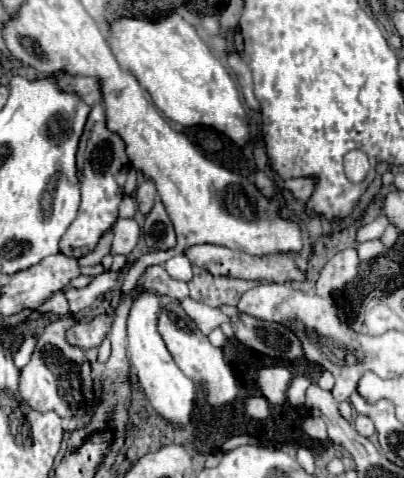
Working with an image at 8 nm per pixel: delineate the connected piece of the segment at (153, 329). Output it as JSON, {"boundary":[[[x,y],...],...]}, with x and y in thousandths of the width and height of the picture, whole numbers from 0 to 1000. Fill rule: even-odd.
{"boundary":[[[342,607],[332,636],[317,657],[317,749],[327,770],[337,774],[342,799],[356,812],[381,858],[416,874],[431,891],[465,891],[480,854],[485,808],[470,791],[450,782],[450,774],[431,762],[426,741],[416,736],[396,695],[391,695],[391,657],[401,649],[396,615],[381,607]]]}

